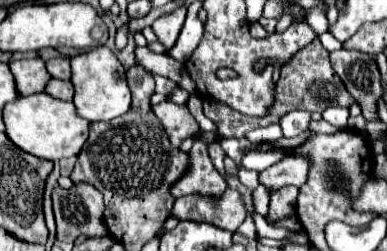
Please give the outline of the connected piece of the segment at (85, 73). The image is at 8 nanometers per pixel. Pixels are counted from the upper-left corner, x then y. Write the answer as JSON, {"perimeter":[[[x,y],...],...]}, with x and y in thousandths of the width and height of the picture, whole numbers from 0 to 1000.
{"perimeter":[[[251,183],[235,207],[183,231],[183,327],[194,343],[189,414],[199,454],[230,486],[276,486],[323,454],[339,422],[339,367],[323,319],[323,279],[276,183]]]}

